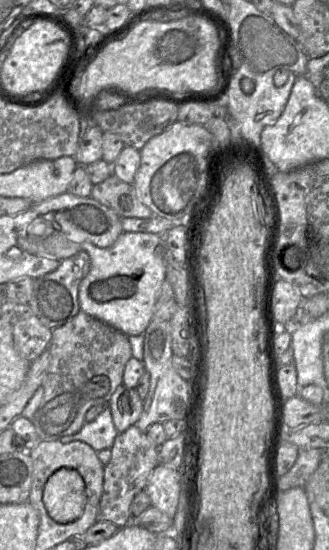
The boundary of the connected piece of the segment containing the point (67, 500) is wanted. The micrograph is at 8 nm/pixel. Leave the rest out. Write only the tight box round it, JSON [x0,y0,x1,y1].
[44,469,86,524]

